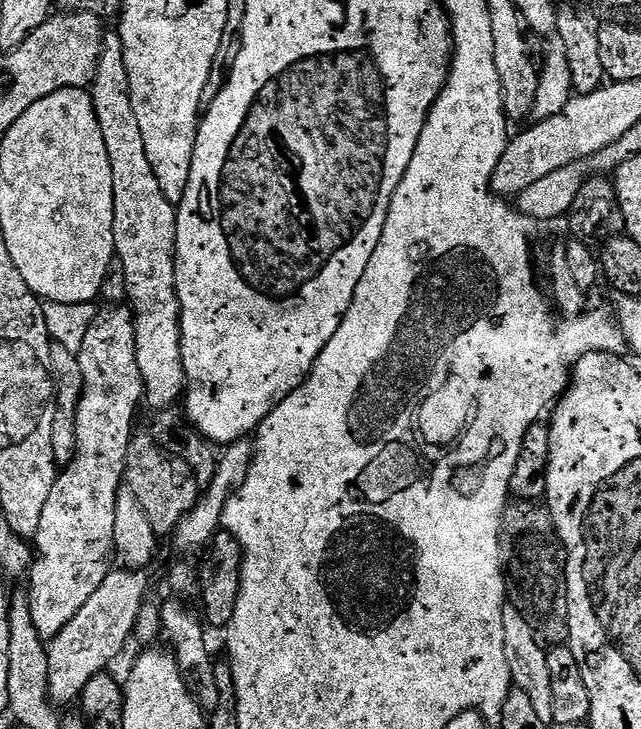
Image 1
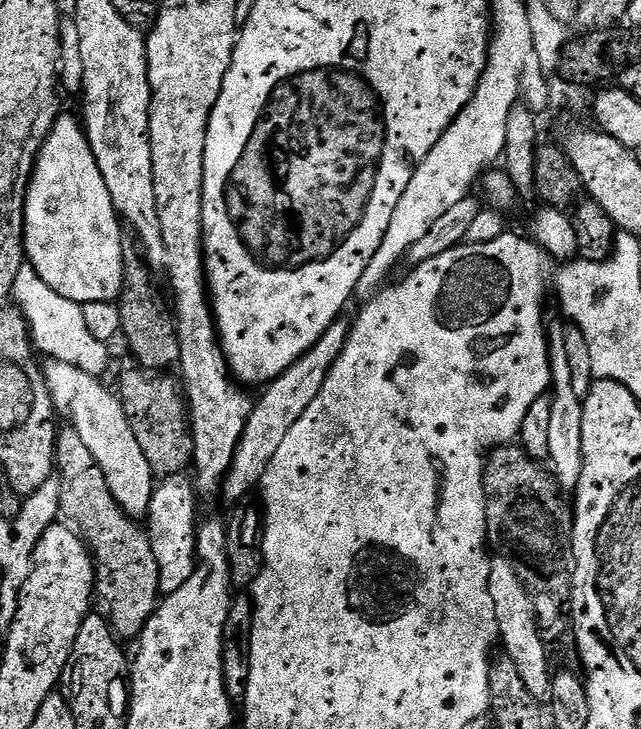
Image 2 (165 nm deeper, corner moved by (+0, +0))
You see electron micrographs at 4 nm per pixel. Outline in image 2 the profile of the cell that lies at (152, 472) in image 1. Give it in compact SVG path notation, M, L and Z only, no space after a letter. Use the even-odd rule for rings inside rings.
M131 367L121 370L120 388L118 387L120 405L130 422L130 430L134 430L134 438L138 438L142 454L146 454L146 462L150 462L153 477L179 476L187 469L184 467L192 464L194 454L190 413L181 385L177 381L175 384L171 375L163 372Z

